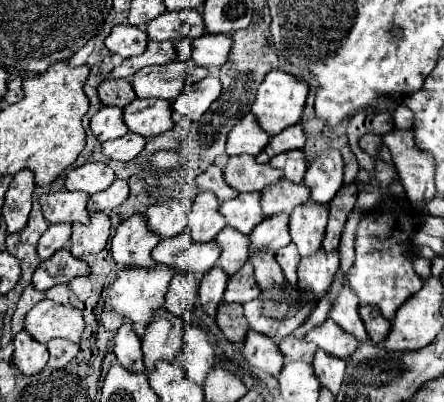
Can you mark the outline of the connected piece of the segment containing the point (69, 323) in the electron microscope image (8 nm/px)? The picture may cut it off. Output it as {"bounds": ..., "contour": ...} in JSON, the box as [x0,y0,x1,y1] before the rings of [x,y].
{"bounds":[25,299,83,343],"contour":[[[43,299],[27,313],[25,331],[39,343],[47,343],[53,337],[79,343],[83,333],[83,315],[75,307],[65,307],[51,299]]]}

